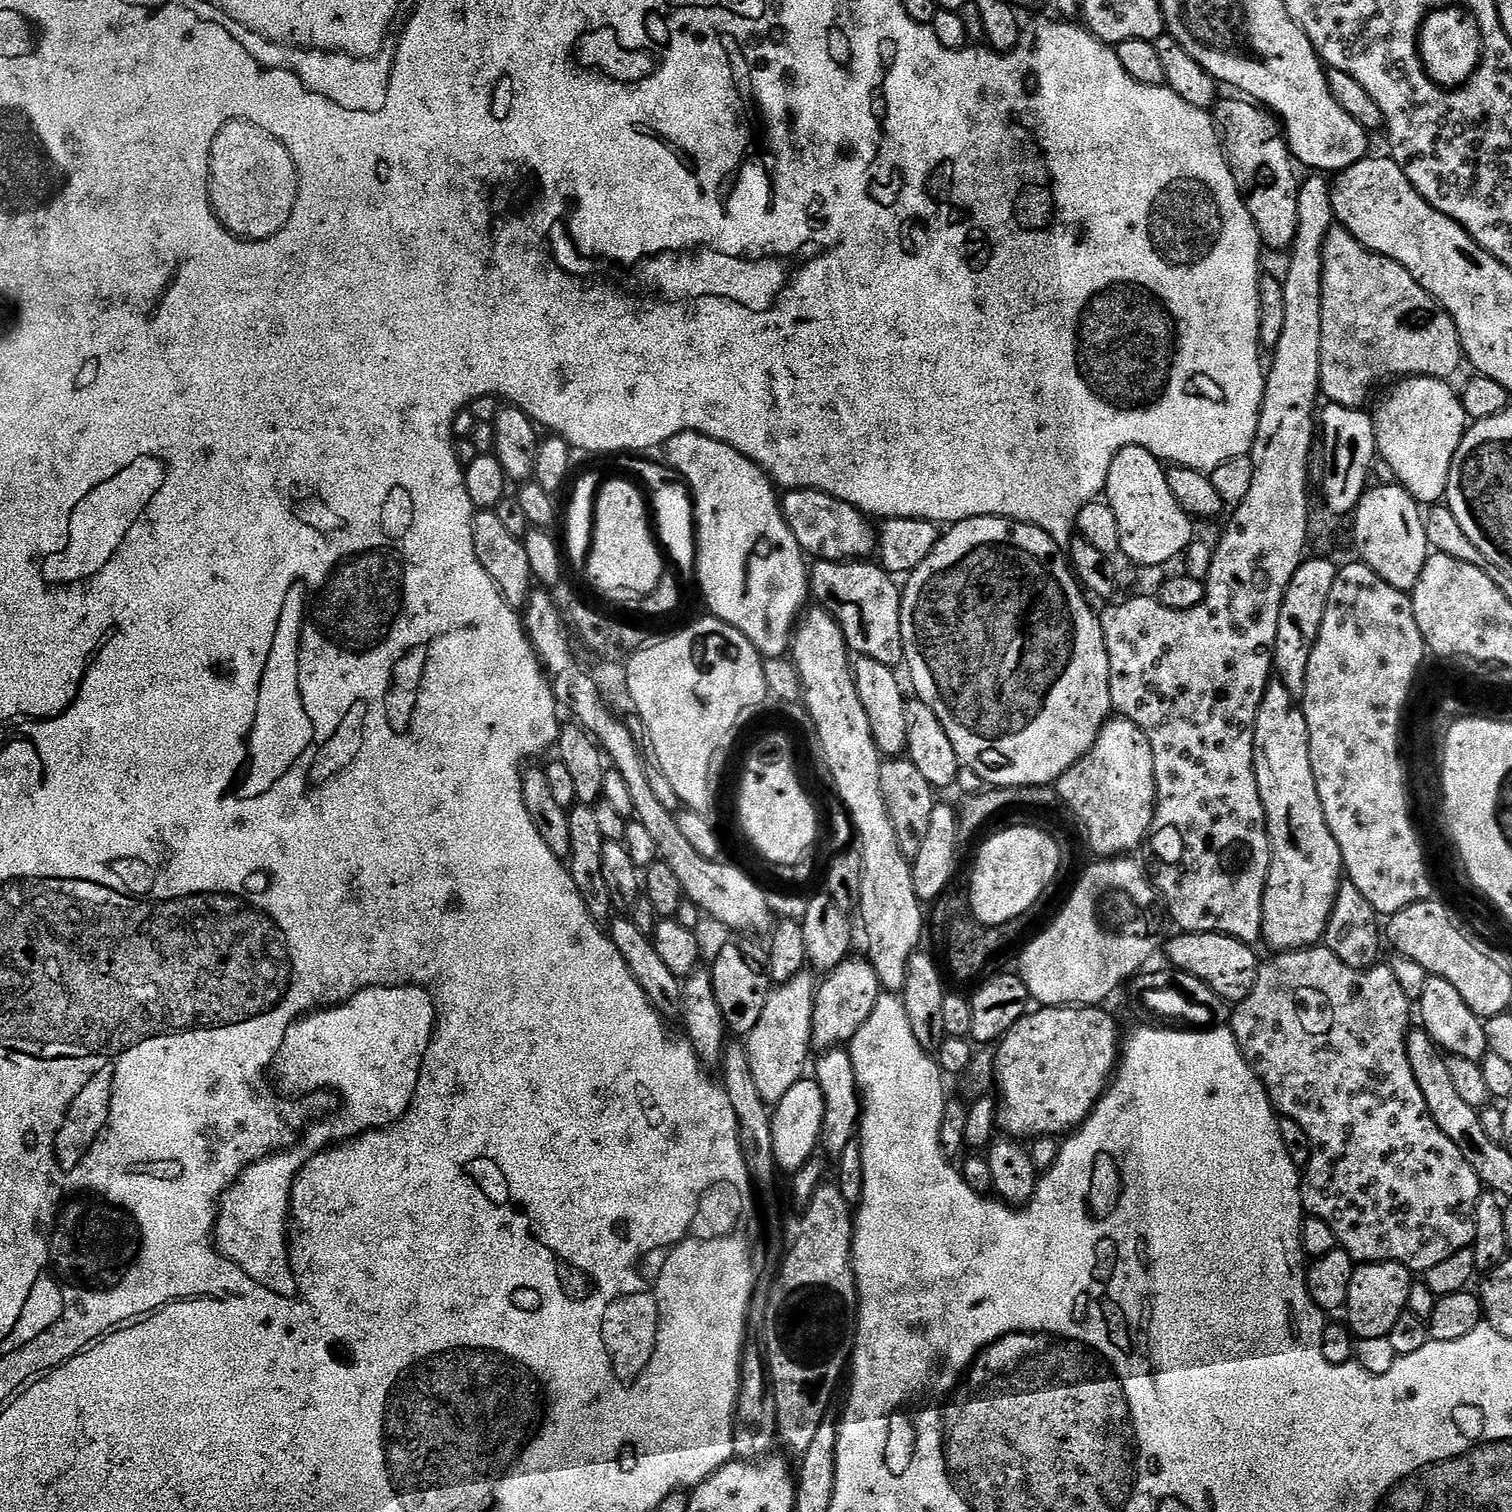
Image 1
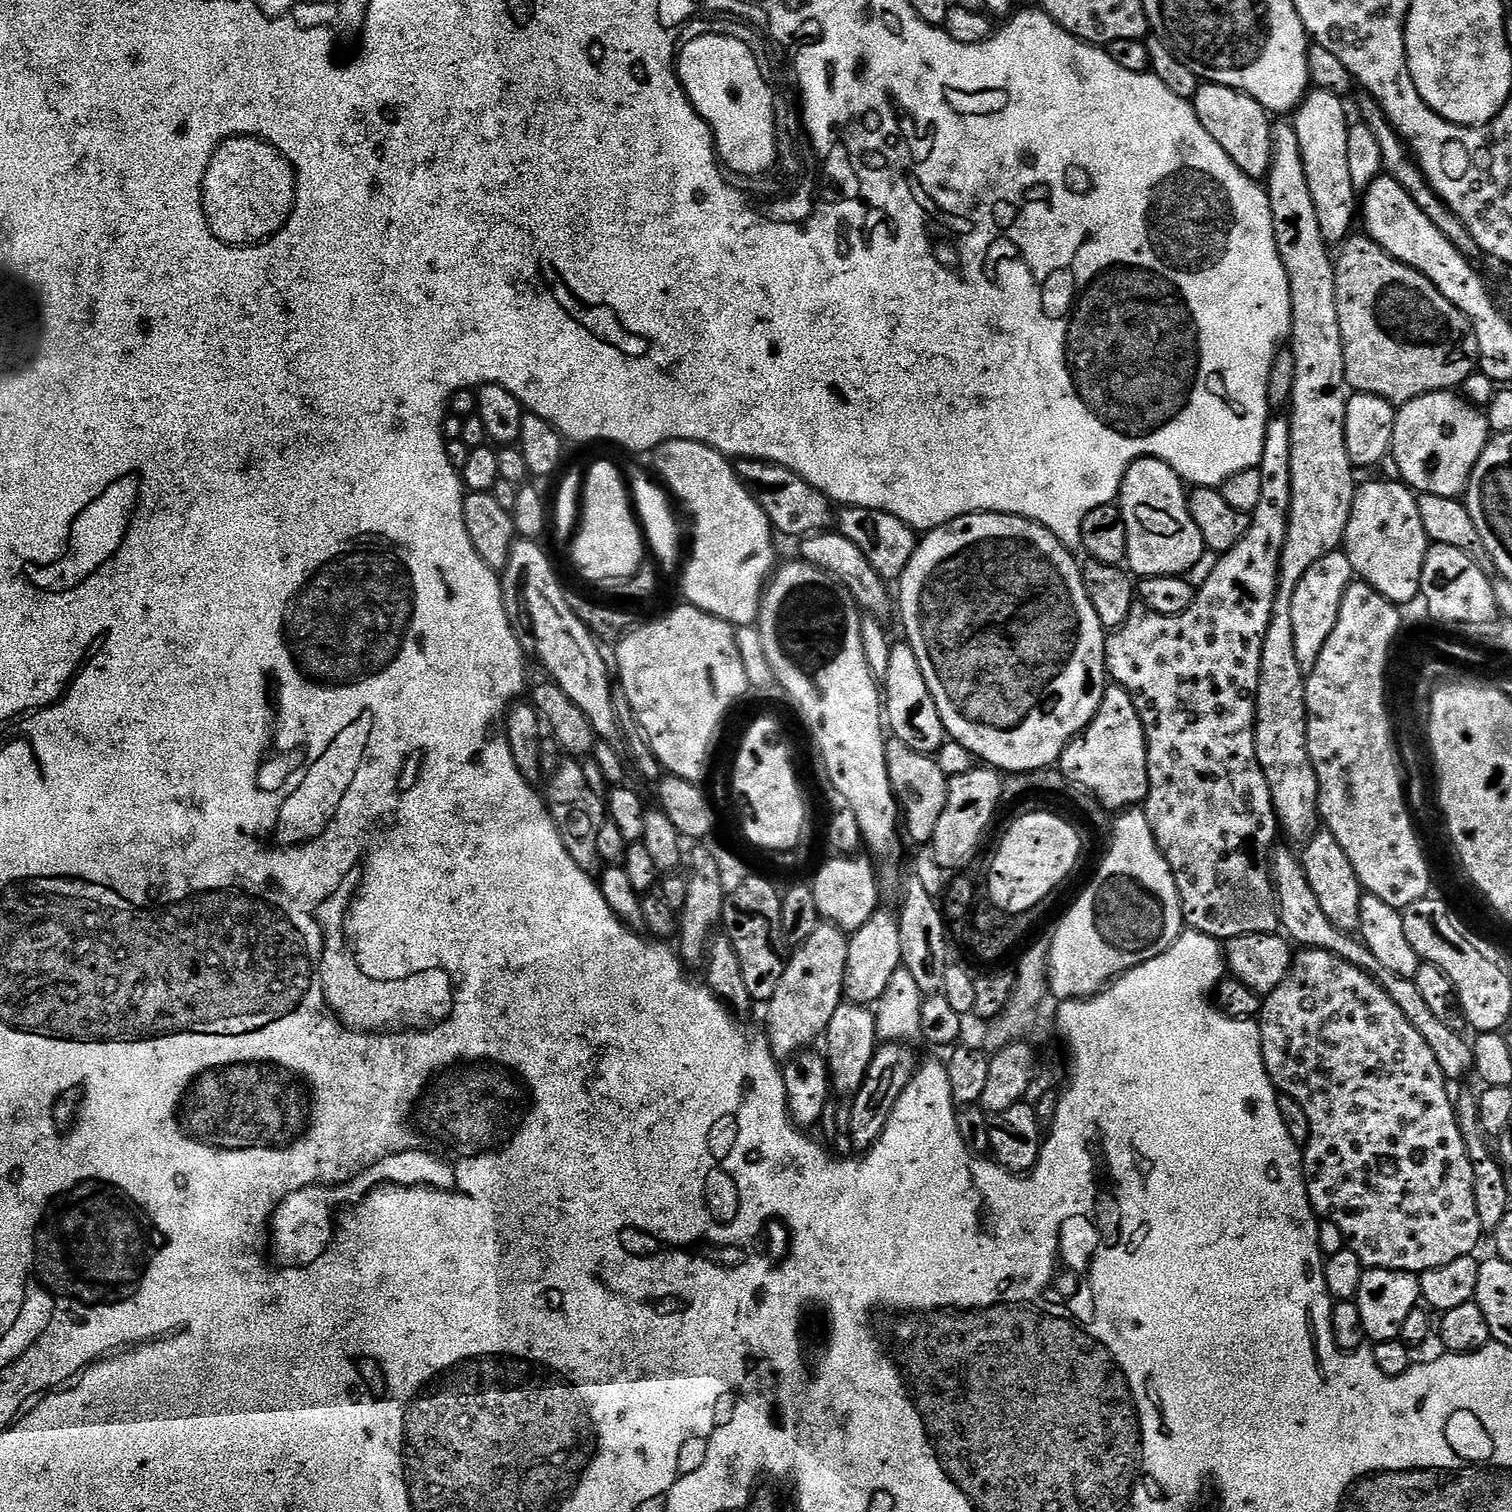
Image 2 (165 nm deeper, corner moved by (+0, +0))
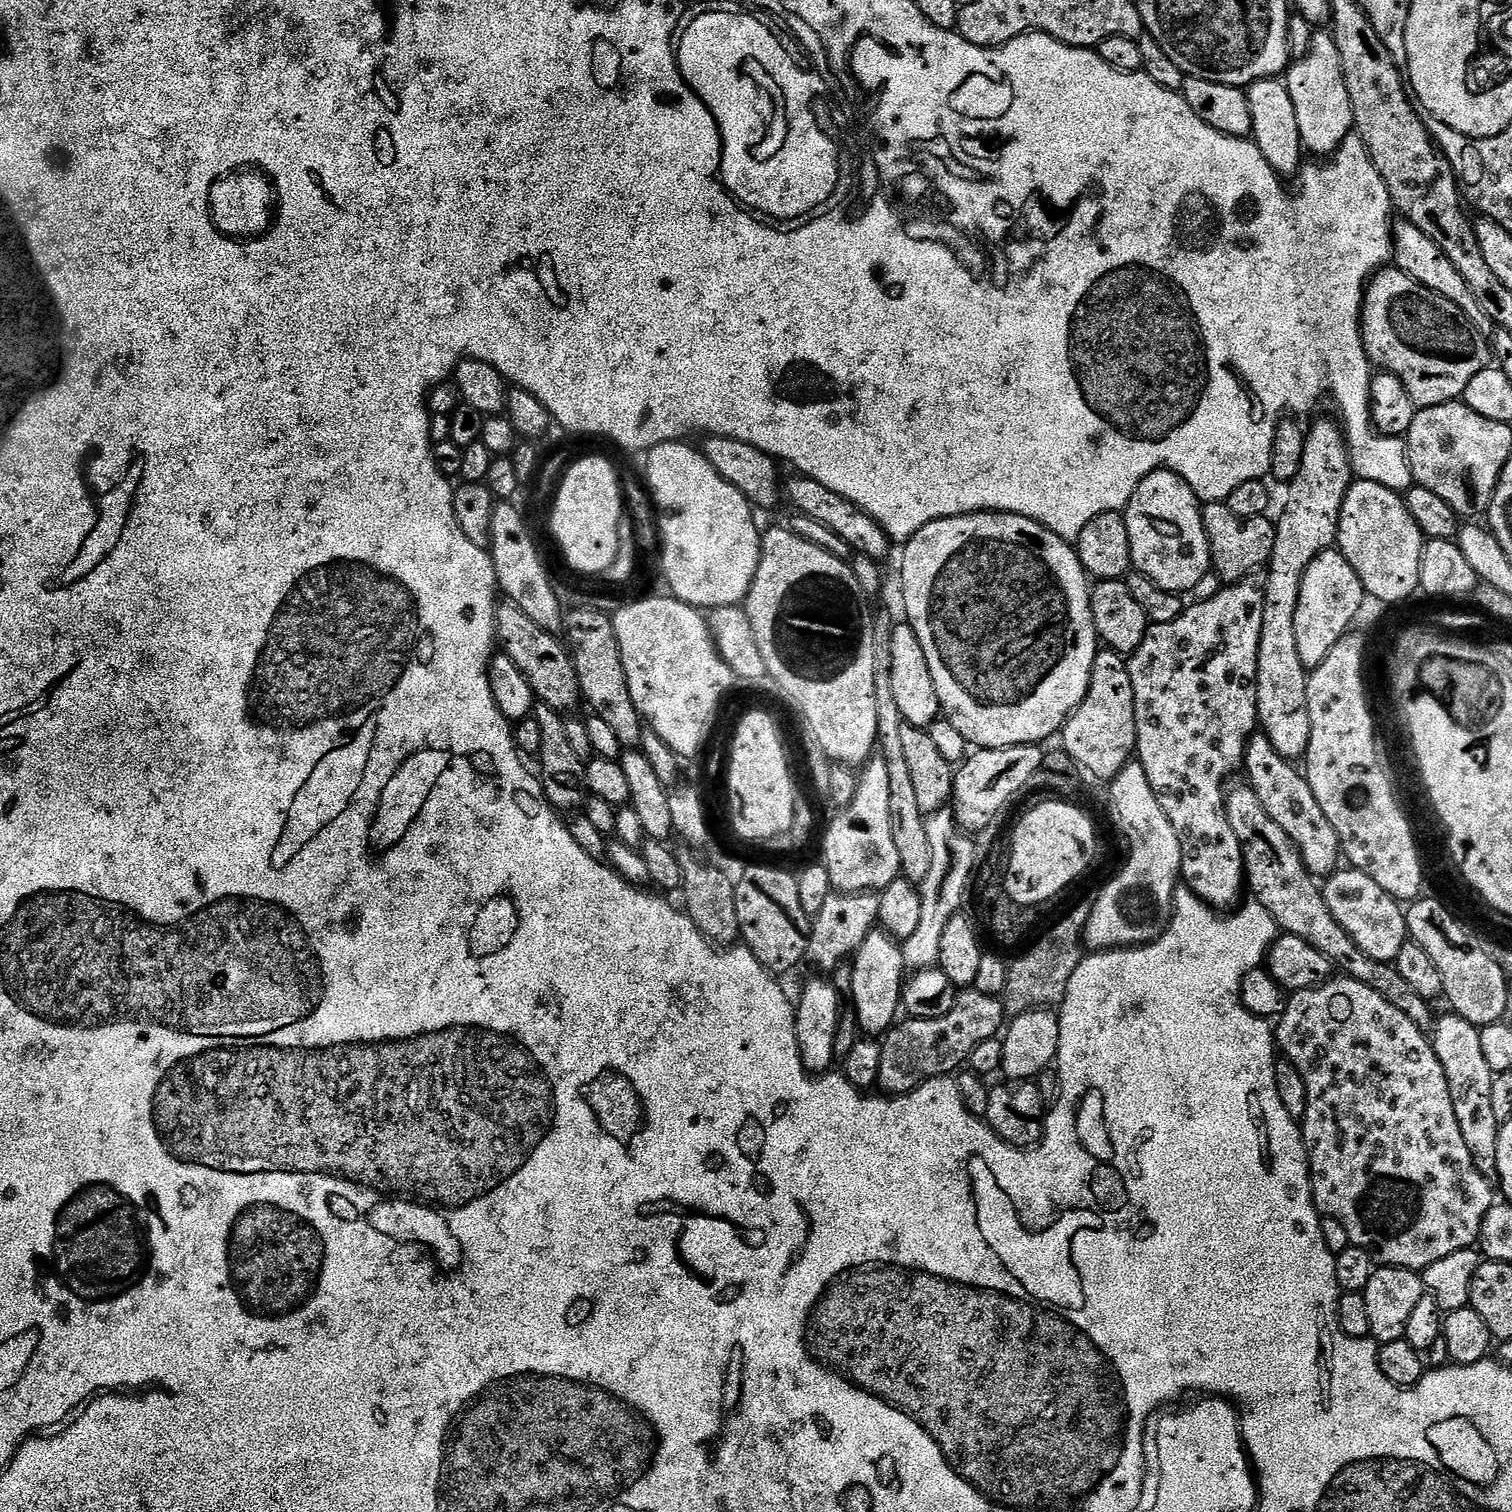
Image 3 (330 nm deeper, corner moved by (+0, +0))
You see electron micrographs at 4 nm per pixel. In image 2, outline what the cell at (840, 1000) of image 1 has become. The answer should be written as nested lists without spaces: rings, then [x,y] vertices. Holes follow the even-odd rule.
[[[877,910],[848,942],[848,961],[844,975],[844,994],[853,1004],[872,1006],[883,997],[902,968],[902,945],[897,913]]]

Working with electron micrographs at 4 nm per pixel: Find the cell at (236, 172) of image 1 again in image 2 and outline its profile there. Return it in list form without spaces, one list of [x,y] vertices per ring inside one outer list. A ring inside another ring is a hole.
[[[227,132],[210,149],[207,165],[202,168],[200,175],[201,213],[209,228],[209,235],[231,251],[257,251],[270,246],[275,236],[287,233],[288,223],[295,219],[295,207],[302,194],[301,174],[302,166],[296,165],[296,158],[286,152],[282,134],[275,137],[271,133]]]

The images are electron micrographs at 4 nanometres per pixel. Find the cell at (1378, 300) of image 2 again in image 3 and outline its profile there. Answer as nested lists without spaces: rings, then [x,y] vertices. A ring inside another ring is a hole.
[[[1395,266],[1381,268],[1369,280],[1368,287],[1364,290],[1364,308],[1360,311],[1360,323],[1360,333],[1364,336],[1364,349],[1368,359],[1377,369],[1397,376],[1417,409],[1459,401],[1466,386],[1470,386],[1470,381],[1482,374],[1484,368],[1489,367],[1494,356],[1489,341],[1481,332],[1473,329],[1458,305],[1422,286]]]

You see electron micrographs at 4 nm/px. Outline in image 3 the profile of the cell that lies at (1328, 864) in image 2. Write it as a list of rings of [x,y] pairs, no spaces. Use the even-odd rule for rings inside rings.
[[[1254,734],[1248,739],[1243,771],[1248,772],[1246,783],[1252,787],[1254,794],[1258,794],[1258,802],[1262,802],[1266,814],[1270,814],[1270,818],[1274,818],[1274,822],[1278,822],[1278,826],[1282,826],[1282,830],[1286,830],[1286,834],[1290,834],[1290,842],[1294,842],[1308,873],[1317,878],[1327,878],[1337,871],[1342,864],[1340,839],[1338,833],[1334,831],[1332,823],[1326,819],[1322,806],[1318,806],[1318,798],[1314,798],[1314,790],[1310,790],[1307,775],[1293,761],[1282,758],[1282,754],[1278,754],[1278,750],[1274,750],[1270,738],[1266,738],[1263,734]]]

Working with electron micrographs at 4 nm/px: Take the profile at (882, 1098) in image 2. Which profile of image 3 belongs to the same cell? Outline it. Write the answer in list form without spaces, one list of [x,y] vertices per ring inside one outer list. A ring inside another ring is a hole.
[[[971,988],[961,991],[950,1012],[942,1017],[906,1020],[892,1026],[880,1042],[877,1087],[888,1096],[910,1093],[927,1080],[961,1069],[978,1044],[995,1037],[1003,1029],[1006,1013],[1001,999]]]

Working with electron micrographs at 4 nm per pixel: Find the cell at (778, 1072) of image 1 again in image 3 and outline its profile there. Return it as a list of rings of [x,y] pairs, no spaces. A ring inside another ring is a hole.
[[[837,892],[826,898],[822,910],[811,917],[807,959],[820,968],[836,968],[844,959],[858,951],[866,936],[877,927],[880,918],[880,898],[875,892]]]

